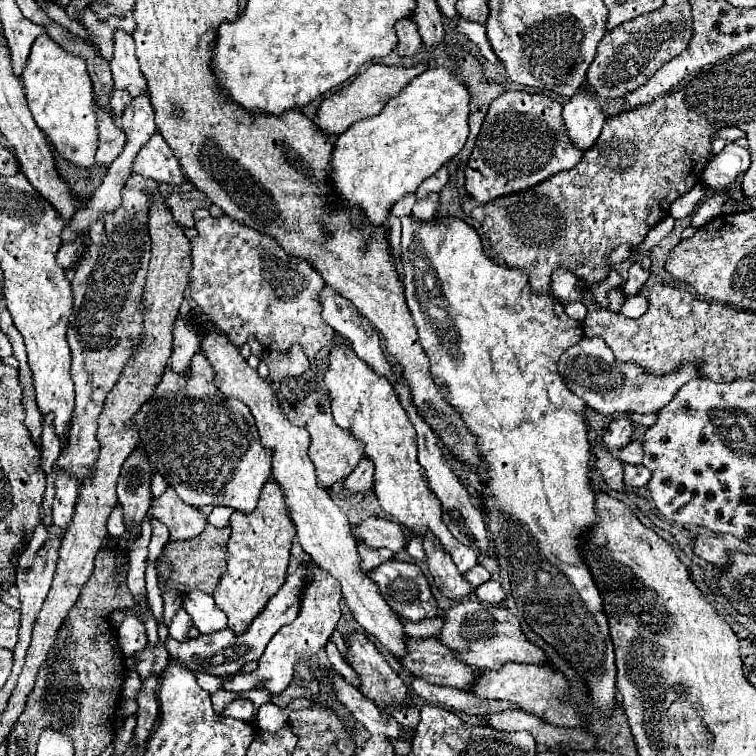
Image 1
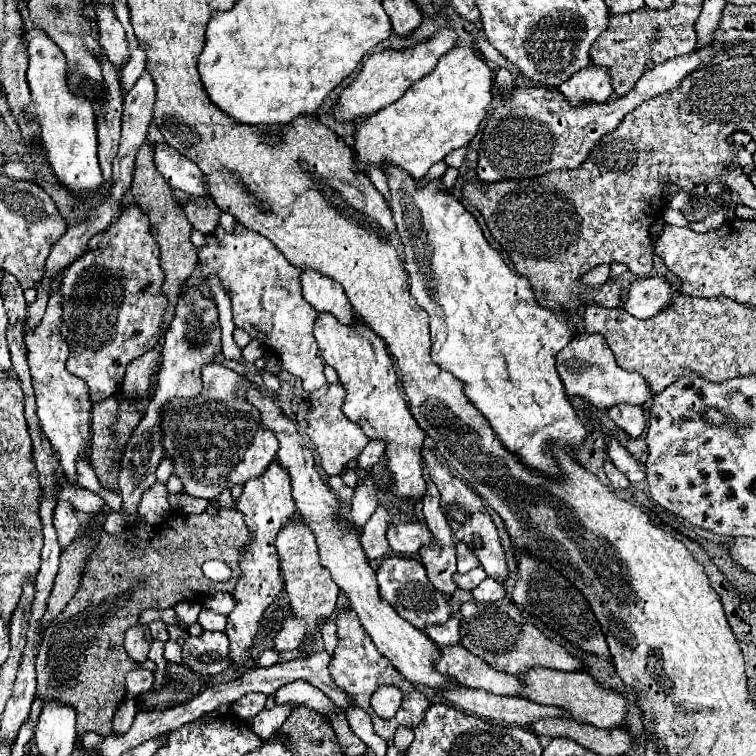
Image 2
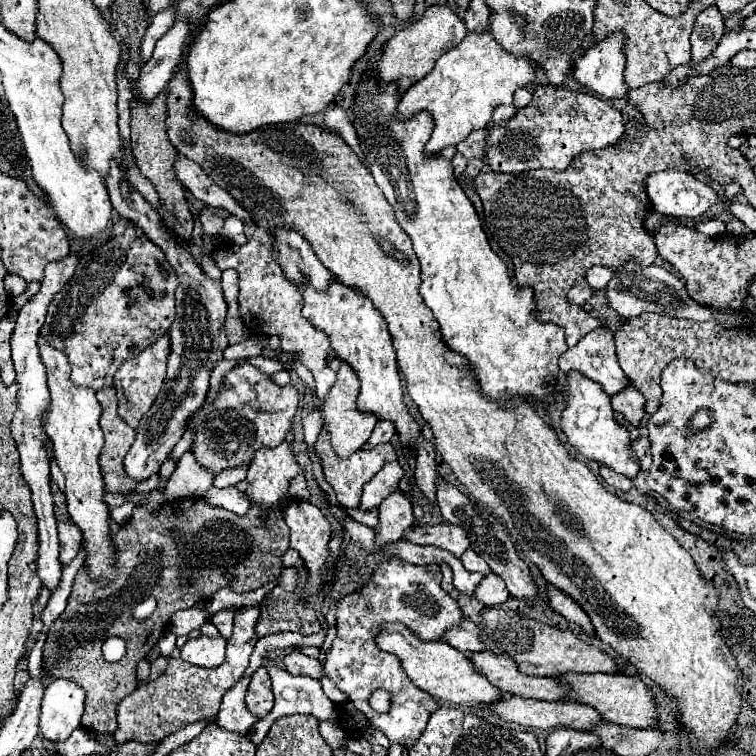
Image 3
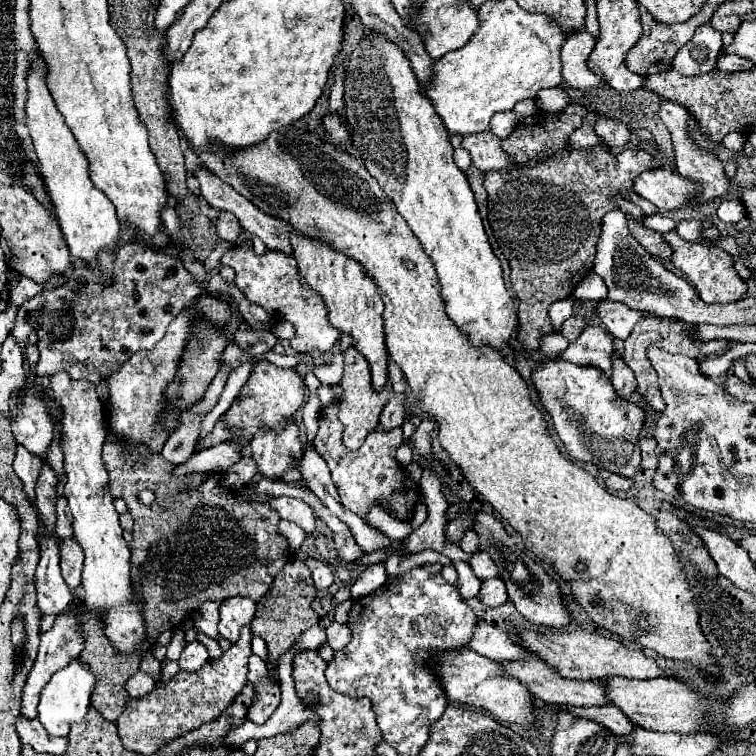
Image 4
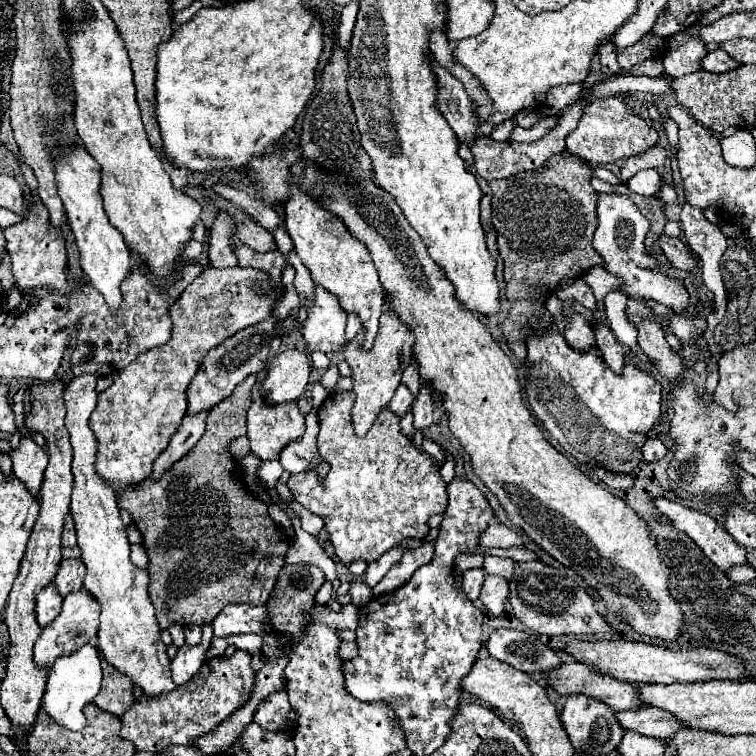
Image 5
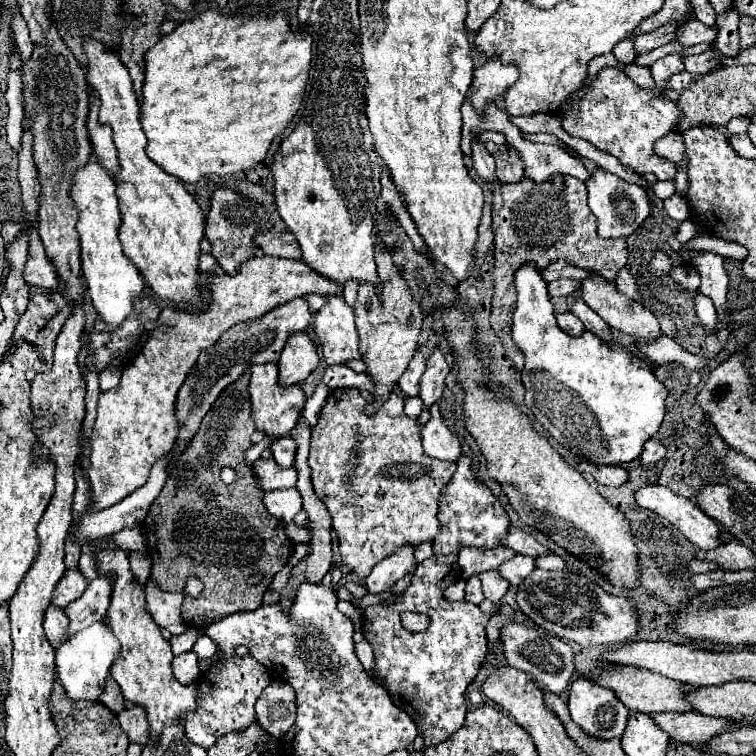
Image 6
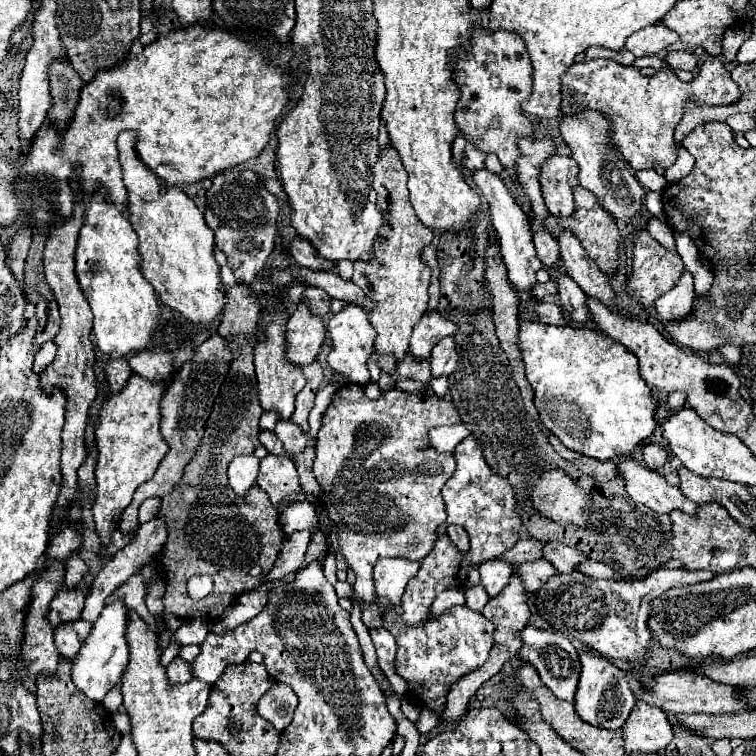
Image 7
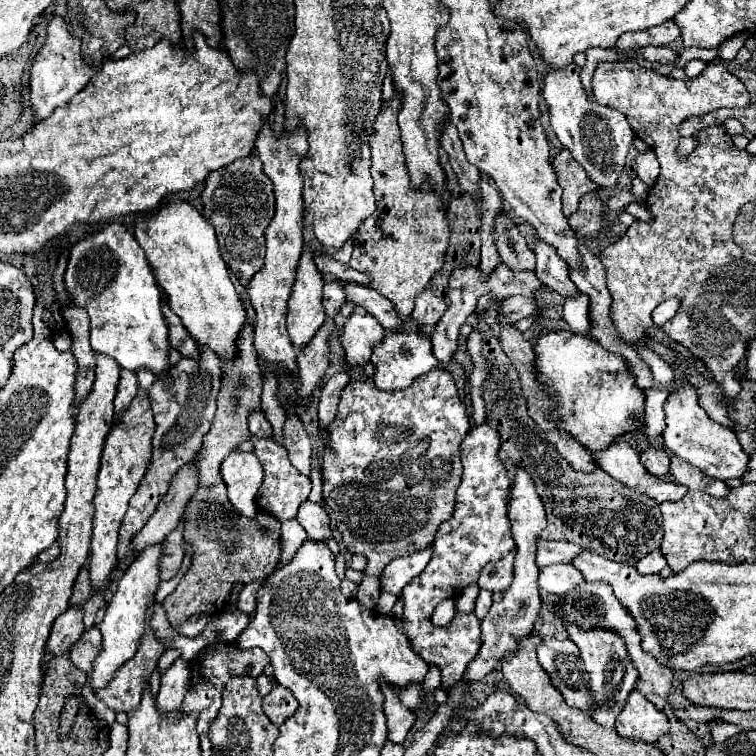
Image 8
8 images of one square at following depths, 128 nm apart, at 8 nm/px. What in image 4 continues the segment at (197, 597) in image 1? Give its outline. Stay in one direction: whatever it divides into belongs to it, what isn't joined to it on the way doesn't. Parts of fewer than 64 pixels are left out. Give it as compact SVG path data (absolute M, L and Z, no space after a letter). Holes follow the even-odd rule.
M230 598L220 604L220 624L218 632L230 642L236 642L240 636L240 628L252 622L256 612L256 604L248 598Z

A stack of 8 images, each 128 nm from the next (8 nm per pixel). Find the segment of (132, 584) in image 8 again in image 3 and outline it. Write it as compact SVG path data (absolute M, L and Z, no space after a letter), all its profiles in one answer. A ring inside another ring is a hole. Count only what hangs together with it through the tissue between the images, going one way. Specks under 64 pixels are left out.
M66 678L50 682L42 698L40 734L46 740L66 740L80 726L84 700L86 692L78 682Z

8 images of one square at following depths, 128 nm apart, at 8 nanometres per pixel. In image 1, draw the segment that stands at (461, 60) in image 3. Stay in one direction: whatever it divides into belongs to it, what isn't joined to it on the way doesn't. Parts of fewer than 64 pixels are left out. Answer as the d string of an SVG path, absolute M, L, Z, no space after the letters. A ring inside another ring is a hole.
M430 68L424 74L416 76L396 98L392 98L378 116L364 118L354 122L346 132L342 132L334 140L334 154L332 154L332 186L334 194L342 198L346 206L358 204L370 222L386 224L388 210L406 194L416 192L416 188L432 176L438 168L442 168L450 158L454 158L466 144L470 126L470 100L472 94L454 70L450 68Z

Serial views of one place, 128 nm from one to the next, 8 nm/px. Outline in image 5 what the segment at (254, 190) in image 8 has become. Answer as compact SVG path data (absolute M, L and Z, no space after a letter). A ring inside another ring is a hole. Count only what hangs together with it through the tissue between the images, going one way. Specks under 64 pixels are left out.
M220 210L214 226L210 230L210 240L208 240L208 260L214 268L230 268L238 264L238 258L234 254L234 220L226 210Z

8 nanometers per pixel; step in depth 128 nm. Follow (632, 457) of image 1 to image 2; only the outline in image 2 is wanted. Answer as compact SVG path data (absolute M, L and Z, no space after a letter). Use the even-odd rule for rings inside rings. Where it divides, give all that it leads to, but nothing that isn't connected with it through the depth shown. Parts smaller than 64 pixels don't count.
M644 438L628 440L628 442L626 442L626 448L630 450L630 454L632 454L636 460L640 460L640 462L646 462L646 458L648 458L648 446L646 446Z

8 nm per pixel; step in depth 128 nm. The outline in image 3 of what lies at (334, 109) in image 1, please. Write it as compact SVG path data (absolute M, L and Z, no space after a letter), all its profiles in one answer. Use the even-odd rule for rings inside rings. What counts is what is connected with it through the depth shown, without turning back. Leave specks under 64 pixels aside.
M432 4L426 8L424 16L418 22L406 26L404 30L400 30L388 40L388 44L384 46L382 58L374 64L374 68L378 70L382 82L396 80L400 92L406 92L414 82L424 78L434 68L434 62L438 60L438 56L458 46L458 42L462 42L466 34L468 30L464 20L452 8L442 4Z

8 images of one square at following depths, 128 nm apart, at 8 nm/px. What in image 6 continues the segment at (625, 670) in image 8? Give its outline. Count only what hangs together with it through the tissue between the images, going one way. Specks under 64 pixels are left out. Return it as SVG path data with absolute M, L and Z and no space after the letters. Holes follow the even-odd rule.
M578 674L570 686L570 696L568 696L568 708L570 708L570 716L572 720L590 736L594 738L602 738L602 740L610 740L616 736L624 734L630 710L622 704L622 700L618 700L618 696L614 694L614 690L606 690L606 686L600 686L596 680Z

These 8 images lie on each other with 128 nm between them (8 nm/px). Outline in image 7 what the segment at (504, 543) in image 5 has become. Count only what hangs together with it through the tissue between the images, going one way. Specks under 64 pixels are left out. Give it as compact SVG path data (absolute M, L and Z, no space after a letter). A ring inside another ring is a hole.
M548 542L546 544L546 560L554 564L554 568L562 574L578 572L578 566L588 560L588 556L572 546L560 544L560 542Z

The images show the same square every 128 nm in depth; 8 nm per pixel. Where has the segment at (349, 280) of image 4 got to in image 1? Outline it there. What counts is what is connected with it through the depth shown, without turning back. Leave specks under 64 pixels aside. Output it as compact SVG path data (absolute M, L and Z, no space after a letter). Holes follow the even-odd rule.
M348 340L336 342L330 350L330 364L324 374L324 384L332 398L332 414L338 426L350 428L356 438L364 442L364 454L374 460L374 490L380 500L380 506L394 516L400 524L412 528L418 534L432 530L436 538L444 544L446 552L452 554L452 560L458 572L468 572L478 564L478 552L462 546L442 522L438 498L430 490L424 470L418 464L416 456L416 430L408 420L406 410L400 406L400 400L388 378L374 374L372 366L356 356Z

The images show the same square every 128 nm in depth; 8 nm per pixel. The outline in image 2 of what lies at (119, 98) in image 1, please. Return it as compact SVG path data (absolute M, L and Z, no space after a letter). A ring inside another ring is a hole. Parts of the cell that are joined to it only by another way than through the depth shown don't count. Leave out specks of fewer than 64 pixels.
M140 44L138 48L132 50L130 62L124 66L124 70L122 70L122 74L120 74L122 90L128 92L128 90L136 84L136 80L138 80L140 74L144 72L144 68L146 68L146 46Z

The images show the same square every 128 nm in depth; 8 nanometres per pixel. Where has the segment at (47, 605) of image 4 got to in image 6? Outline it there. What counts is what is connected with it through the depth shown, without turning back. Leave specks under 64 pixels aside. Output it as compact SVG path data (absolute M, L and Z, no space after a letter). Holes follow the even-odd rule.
M50 606L46 610L46 620L44 620L44 634L46 638L50 640L50 644L58 646L64 642L66 638L66 632L68 632L68 616L64 614L64 610L58 610L54 606Z

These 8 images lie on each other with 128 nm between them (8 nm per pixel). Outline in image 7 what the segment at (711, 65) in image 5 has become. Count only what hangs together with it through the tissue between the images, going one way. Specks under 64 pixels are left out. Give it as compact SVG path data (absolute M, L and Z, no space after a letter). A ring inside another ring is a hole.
M684 50L666 52L664 62L666 62L672 70L676 70L676 68L680 68L680 70L694 70L696 64L698 64L696 56L694 56L694 54L688 54L688 52L684 52Z

